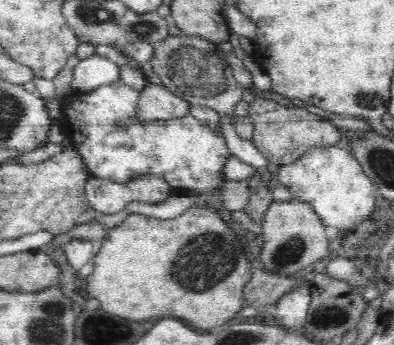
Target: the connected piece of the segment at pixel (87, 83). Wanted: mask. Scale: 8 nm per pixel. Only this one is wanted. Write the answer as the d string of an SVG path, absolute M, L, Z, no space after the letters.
M95 53L77 63L70 86L74 92L85 92L97 88L99 84L109 84L119 78L120 66L105 57L99 58Z

